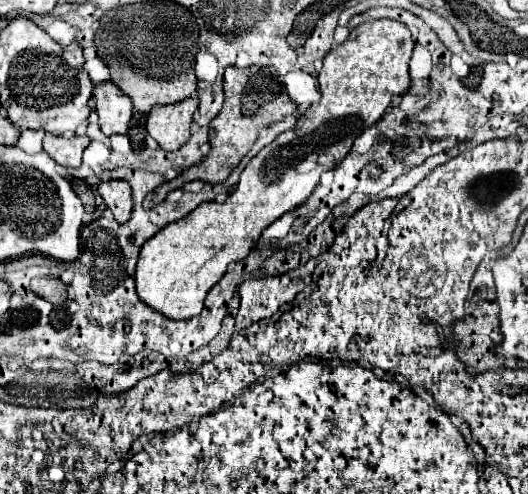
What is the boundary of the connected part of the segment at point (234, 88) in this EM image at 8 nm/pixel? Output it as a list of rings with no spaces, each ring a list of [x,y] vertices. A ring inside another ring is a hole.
[[[228,66],[224,74],[224,96],[226,96],[224,108],[220,110],[218,118],[210,122],[208,156],[198,166],[192,166],[190,170],[182,172],[176,180],[168,182],[170,188],[178,188],[190,180],[202,180],[210,184],[224,182],[230,176],[230,172],[240,164],[240,160],[246,156],[246,152],[252,148],[252,144],[258,138],[258,132],[274,122],[284,120],[296,110],[296,104],[286,94],[284,84],[278,80],[278,74],[270,68],[260,68],[260,66],[248,66],[248,68]]]

